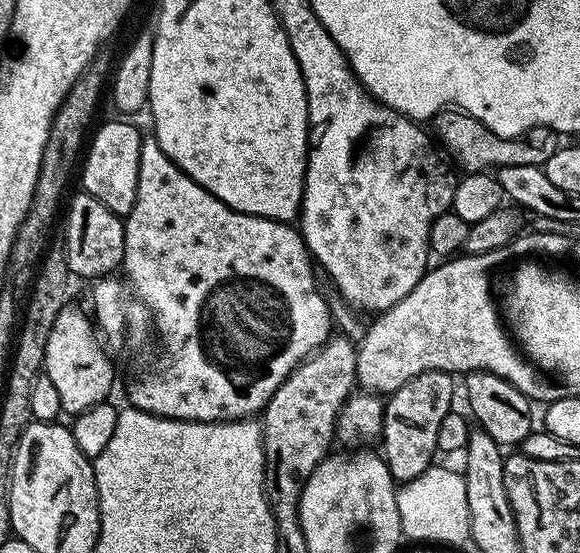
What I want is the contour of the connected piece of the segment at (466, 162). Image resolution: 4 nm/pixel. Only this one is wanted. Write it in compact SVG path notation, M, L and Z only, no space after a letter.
M441 109L429 121L429 128L436 141L444 144L444 151L451 158L453 156L466 173L490 171L503 165L544 167L555 150L561 147L560 135L553 128L533 127L522 136L504 140L461 109Z

